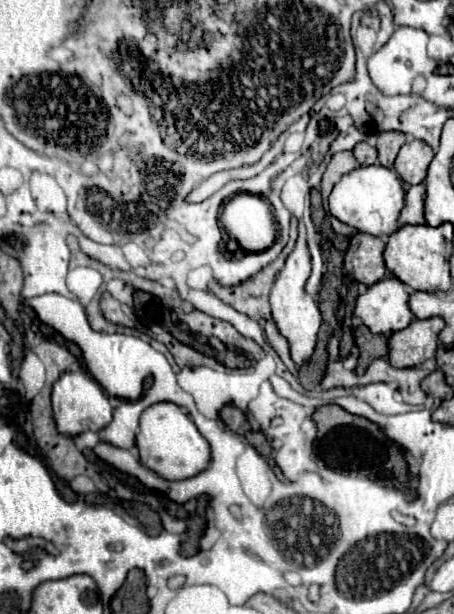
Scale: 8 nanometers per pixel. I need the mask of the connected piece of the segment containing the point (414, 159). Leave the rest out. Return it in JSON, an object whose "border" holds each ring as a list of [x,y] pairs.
{"border":[[[409,140],[401,146],[395,158],[395,170],[407,184],[421,184],[427,176],[427,168],[433,156],[435,154],[427,142]]]}

